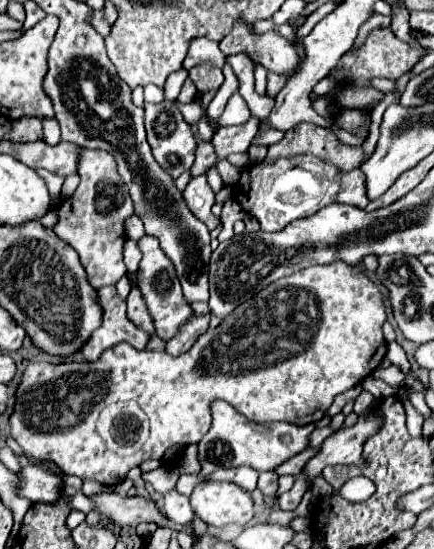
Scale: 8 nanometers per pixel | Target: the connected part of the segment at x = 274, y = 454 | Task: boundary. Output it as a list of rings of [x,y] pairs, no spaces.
[[[223,400],[211,402],[211,418],[213,422],[211,422],[209,432],[197,444],[201,476],[209,476],[219,468],[231,468],[231,466],[251,466],[259,472],[273,470],[281,462],[303,452],[307,448],[309,434],[315,428],[315,424],[295,426],[287,422],[269,422],[267,426],[259,426],[257,422],[243,418],[243,414],[239,414],[235,408],[231,408]]]

